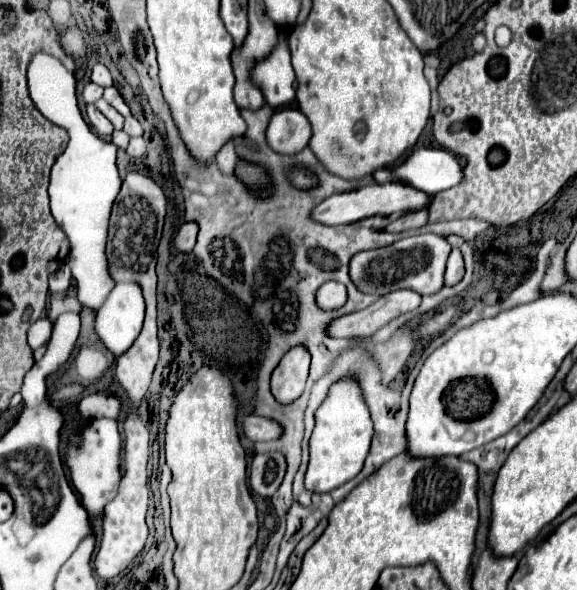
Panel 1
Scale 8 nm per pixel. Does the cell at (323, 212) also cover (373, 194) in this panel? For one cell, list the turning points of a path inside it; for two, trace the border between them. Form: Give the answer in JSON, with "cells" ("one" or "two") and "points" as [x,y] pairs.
{"cells":"one","points":[[324,214]]}

